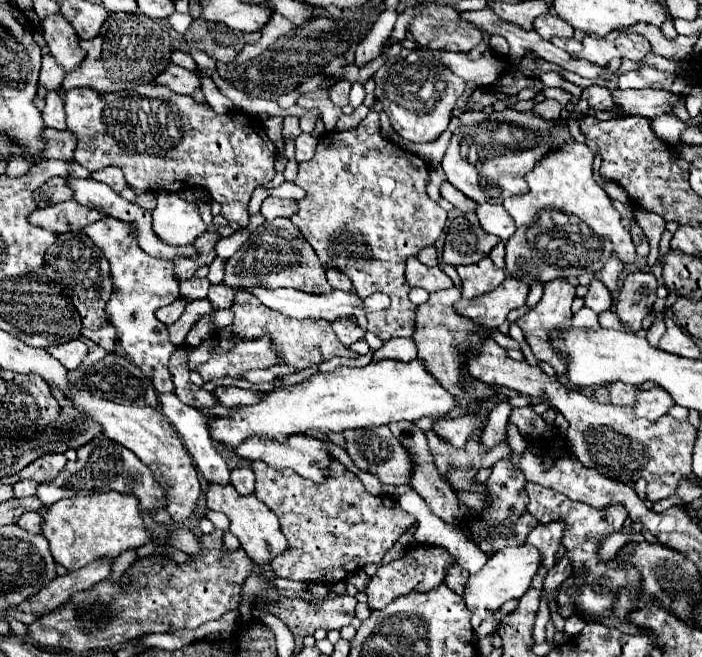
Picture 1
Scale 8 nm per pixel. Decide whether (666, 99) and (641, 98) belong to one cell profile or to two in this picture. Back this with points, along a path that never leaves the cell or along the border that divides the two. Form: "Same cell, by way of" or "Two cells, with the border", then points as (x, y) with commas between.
Same cell, by way of (653, 100)

